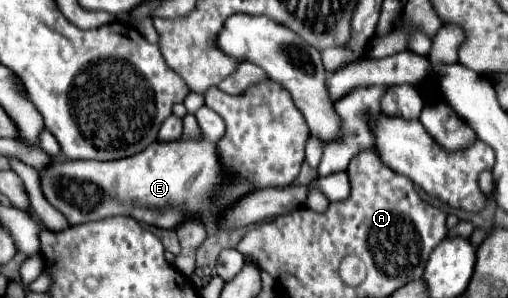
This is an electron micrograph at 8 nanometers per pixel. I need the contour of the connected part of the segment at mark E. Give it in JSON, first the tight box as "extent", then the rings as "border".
{"extent":[42,107,254,229],"border":[[[200,107],[196,111],[196,121],[200,125],[202,135],[198,139],[176,139],[176,141],[156,141],[146,151],[118,159],[118,161],[56,161],[48,169],[42,171],[42,191],[52,207],[66,215],[70,225],[80,225],[88,221],[100,221],[106,217],[128,215],[140,223],[156,225],[162,229],[176,229],[188,219],[200,219],[206,227],[218,229],[216,223],[220,215],[240,201],[244,195],[254,191],[254,185],[240,175],[228,175],[218,161],[216,143],[222,139],[226,127],[222,117],[210,107]]]}

